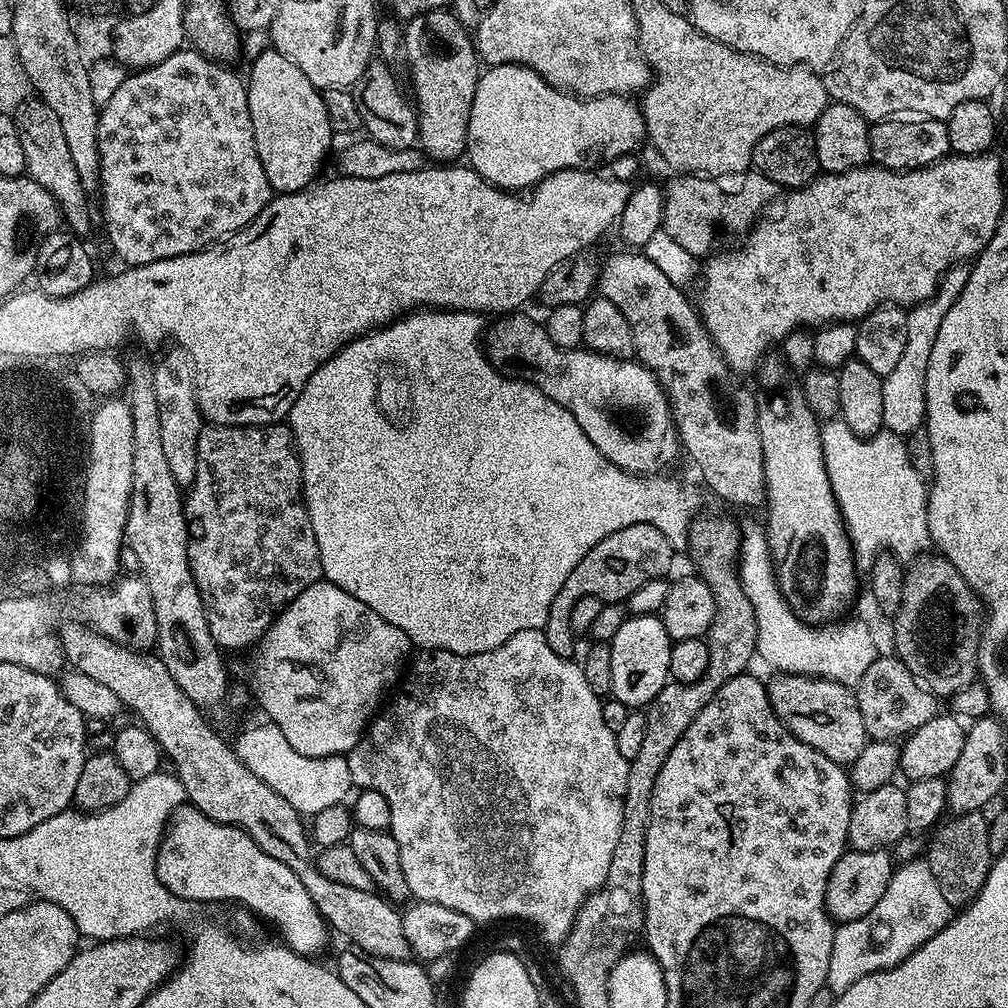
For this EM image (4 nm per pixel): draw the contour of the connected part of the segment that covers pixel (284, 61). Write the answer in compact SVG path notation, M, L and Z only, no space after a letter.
M272 46L253 62L246 87L258 158L273 193L305 191L319 174L334 139L321 89L313 86L293 60Z

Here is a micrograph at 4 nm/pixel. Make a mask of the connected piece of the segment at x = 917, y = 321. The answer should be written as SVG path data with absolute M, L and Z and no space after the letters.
M964 266L951 268L940 279L936 293L929 300L915 305L908 312L906 326L906 347L902 349L902 359L898 366L883 377L882 386L882 418L887 431L901 437L917 430L925 423L928 414L928 399L926 398L926 366L930 366L930 350L934 350L934 338L938 338L938 330L942 330L942 318L950 311L950 306L958 302L962 290L966 290L969 269Z

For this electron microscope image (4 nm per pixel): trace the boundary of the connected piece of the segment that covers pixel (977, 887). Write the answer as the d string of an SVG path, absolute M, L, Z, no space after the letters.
M983 811L961 812L953 815L953 820L945 819L931 833L932 844L930 840L926 848L926 859L934 874L934 882L938 882L942 898L946 898L953 910L963 909L976 899L994 863L988 841L989 817L984 815Z

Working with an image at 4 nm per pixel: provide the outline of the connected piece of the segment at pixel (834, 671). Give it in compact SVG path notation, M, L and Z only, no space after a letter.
M775 571L740 572L740 581L758 622L756 650L759 659L764 659L777 673L793 676L819 676L822 680L833 680L839 684L855 686L862 674L878 655L876 640L872 632L860 620L824 622L815 632L811 623L798 619L792 608L784 601L780 586L776 583Z

